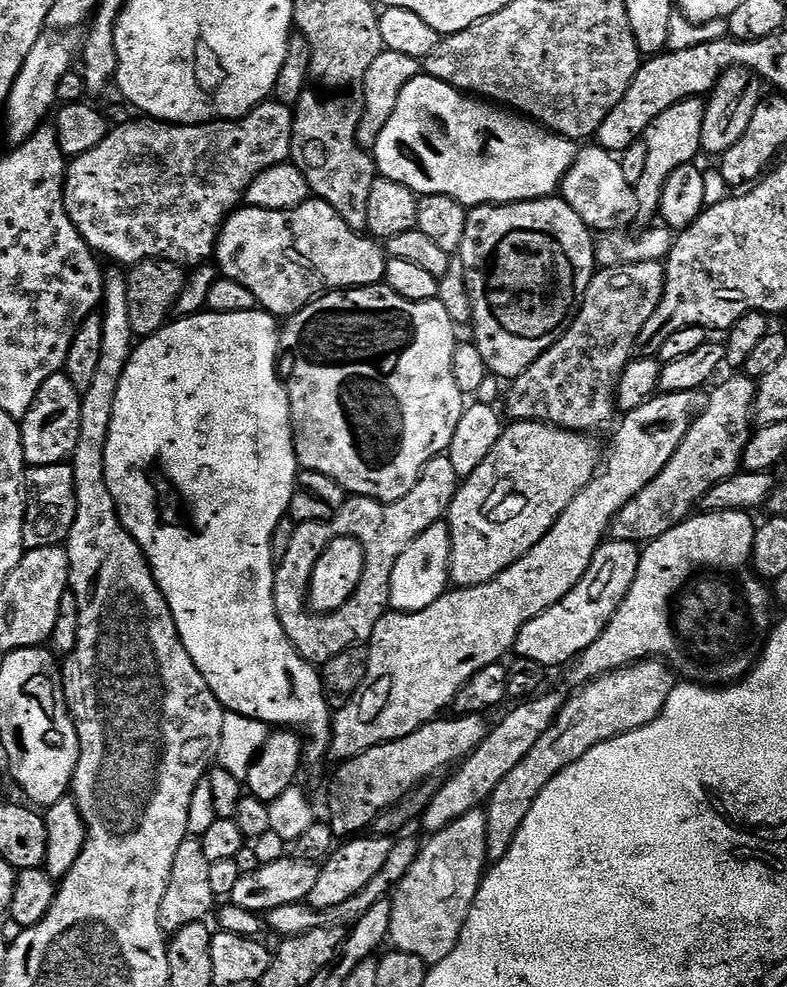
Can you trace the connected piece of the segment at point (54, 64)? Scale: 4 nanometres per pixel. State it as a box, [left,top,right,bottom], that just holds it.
[4,34,78,145]

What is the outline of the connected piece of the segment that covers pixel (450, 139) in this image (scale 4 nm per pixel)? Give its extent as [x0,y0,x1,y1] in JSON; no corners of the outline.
[374,74,578,210]

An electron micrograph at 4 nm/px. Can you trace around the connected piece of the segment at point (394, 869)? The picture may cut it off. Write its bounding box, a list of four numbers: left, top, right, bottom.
[266,836,421,938]

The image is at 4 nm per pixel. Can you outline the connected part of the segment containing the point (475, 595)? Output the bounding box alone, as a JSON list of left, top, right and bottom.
[331,392,694,762]

